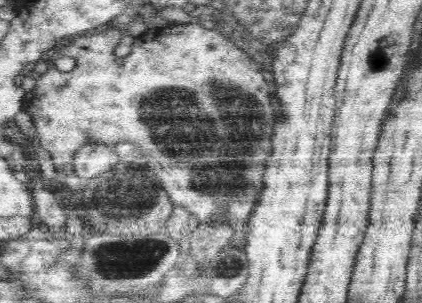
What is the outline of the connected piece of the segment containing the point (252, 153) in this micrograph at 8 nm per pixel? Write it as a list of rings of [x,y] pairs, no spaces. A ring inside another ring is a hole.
[[[171,23],[147,29],[134,37],[131,51],[119,58],[115,48],[119,46],[122,34],[119,28],[106,27],[81,35],[67,46],[56,47],[44,57],[47,70],[36,75],[35,88],[33,86],[26,92],[23,100],[23,110],[33,119],[35,141],[39,142],[39,148],[44,148],[51,156],[55,172],[69,176],[76,174],[76,152],[91,142],[101,142],[109,147],[119,142],[145,146],[149,160],[157,164],[157,172],[161,172],[161,184],[165,184],[169,196],[173,196],[174,206],[183,206],[207,227],[223,225],[233,232],[245,231],[249,217],[265,190],[263,174],[268,168],[267,160],[273,154],[278,123],[273,110],[278,99],[272,80],[267,80],[265,76],[266,70],[253,62],[251,54],[235,46],[227,36],[198,23]],[[62,56],[74,58],[76,67],[69,72],[59,71],[54,62]]]

